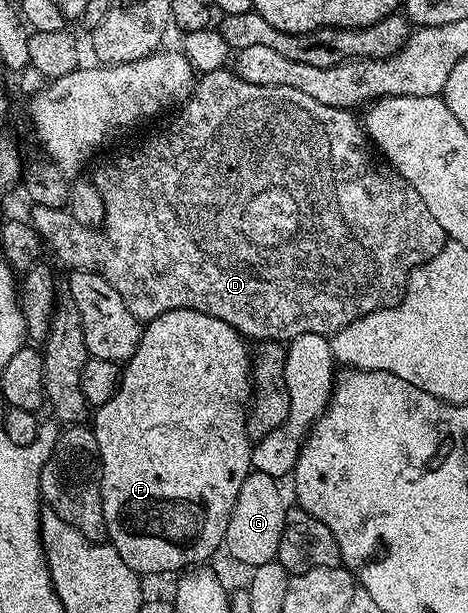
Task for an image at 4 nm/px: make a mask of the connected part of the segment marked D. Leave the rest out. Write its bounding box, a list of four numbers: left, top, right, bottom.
[31,68,447,344]

